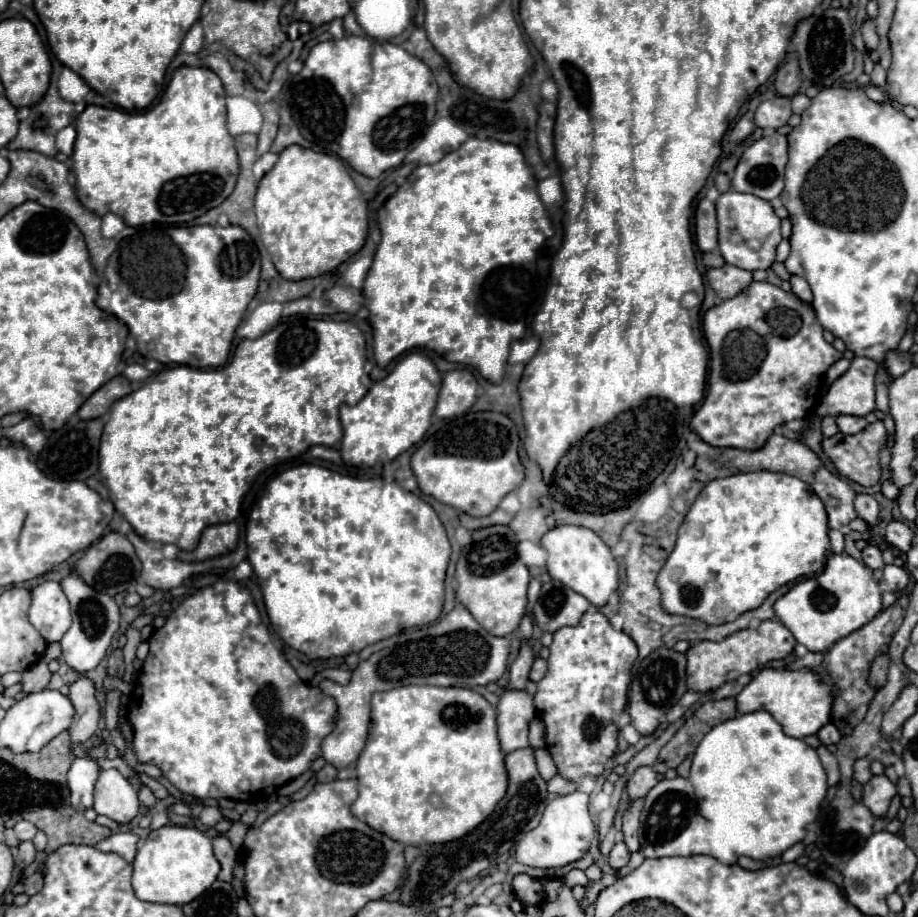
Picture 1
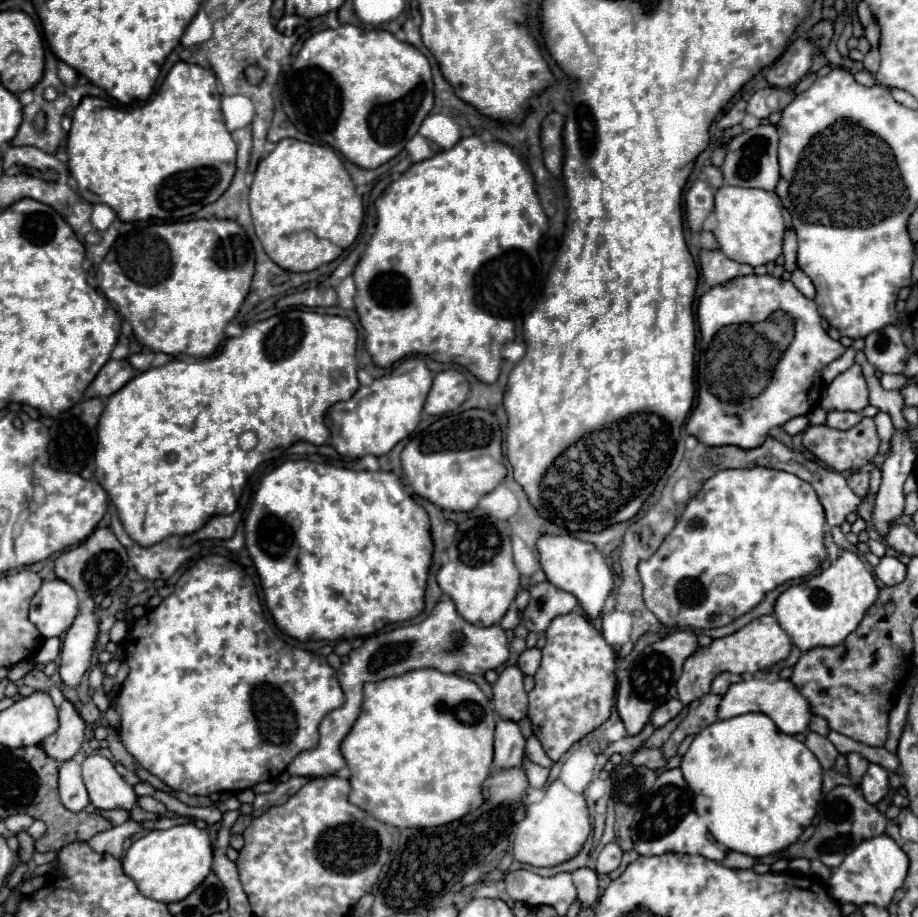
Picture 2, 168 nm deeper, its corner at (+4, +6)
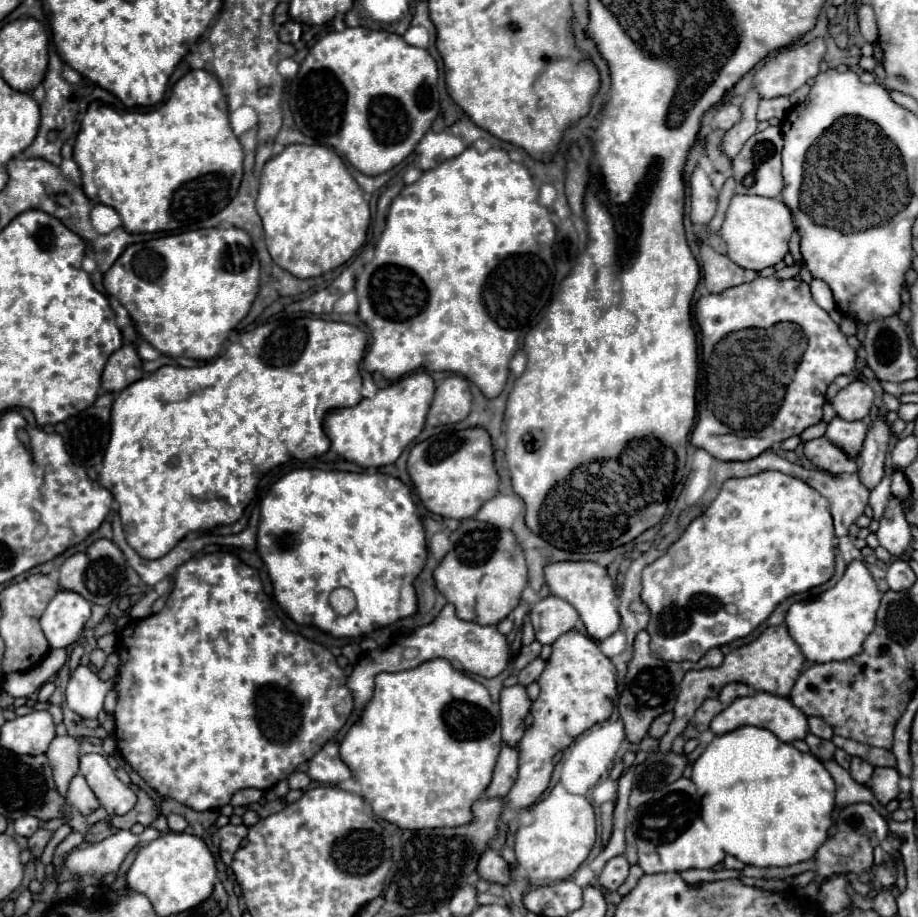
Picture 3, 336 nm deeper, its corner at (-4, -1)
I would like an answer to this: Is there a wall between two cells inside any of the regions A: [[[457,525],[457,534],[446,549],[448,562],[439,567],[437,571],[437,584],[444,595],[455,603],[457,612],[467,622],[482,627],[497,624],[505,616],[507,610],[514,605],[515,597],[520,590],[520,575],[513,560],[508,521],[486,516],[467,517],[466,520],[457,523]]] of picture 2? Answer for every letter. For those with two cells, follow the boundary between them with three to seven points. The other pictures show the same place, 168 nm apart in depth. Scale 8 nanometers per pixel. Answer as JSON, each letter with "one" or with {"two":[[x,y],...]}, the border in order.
{"A":"one"}

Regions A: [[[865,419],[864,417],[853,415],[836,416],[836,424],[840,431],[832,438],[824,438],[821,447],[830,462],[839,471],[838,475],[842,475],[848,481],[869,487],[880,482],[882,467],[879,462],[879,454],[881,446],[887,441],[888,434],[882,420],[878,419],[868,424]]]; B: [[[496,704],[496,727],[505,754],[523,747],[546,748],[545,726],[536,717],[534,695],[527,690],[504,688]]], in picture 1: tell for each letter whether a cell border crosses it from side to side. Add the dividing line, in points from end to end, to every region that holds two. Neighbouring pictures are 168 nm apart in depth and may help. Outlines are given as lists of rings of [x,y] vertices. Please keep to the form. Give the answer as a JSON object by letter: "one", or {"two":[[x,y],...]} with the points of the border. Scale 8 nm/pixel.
{"A":{"two":[[868,424],[856,433],[847,434],[840,431]]},"B":{"two":[[536,717],[528,724],[527,741],[530,746]]}}

